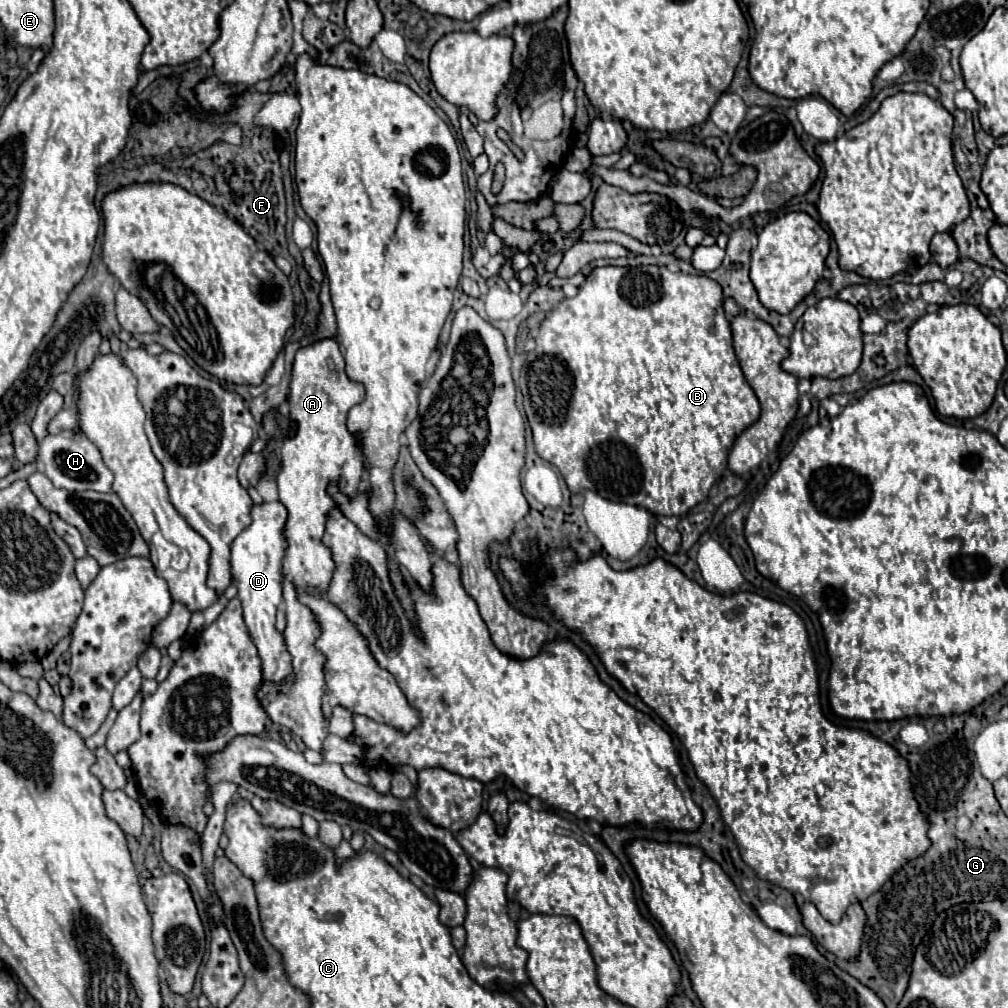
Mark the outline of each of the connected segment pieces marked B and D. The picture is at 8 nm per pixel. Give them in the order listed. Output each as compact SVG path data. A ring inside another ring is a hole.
M647 265L647 267L597 267L593 269L585 283L579 287L579 293L573 299L563 299L559 307L541 323L537 333L537 347L527 353L523 371L521 371L521 391L523 405L533 429L537 455L551 465L555 465L571 493L597 491L609 501L639 505L651 511L653 515L683 515L703 503L721 473L727 469L729 451L735 439L759 419L759 401L743 377L739 361L733 351L731 325L723 311L723 289L717 281L705 275L673 273L667 267Z
M271 501L271 503L261 503L261 505L253 505L251 507L251 525L241 531L241 535L237 535L237 539L231 543L231 577L233 577L233 583L237 585L237 597L243 605L243 617L245 617L245 625L249 629L249 635L253 639L253 643L257 645L257 651L259 651L259 657L261 657L261 663L263 663L263 679L267 681L283 681L289 673L291 673L291 657L285 649L285 643L283 643L283 635L275 629L275 613L277 613L277 605L281 603L283 595L281 595L281 581L283 581L283 575L279 579L279 573L281 573L281 561L283 561L283 553L285 553L285 539L281 535L281 529L285 525L285 519L287 519L287 511L283 507L281 501Z

